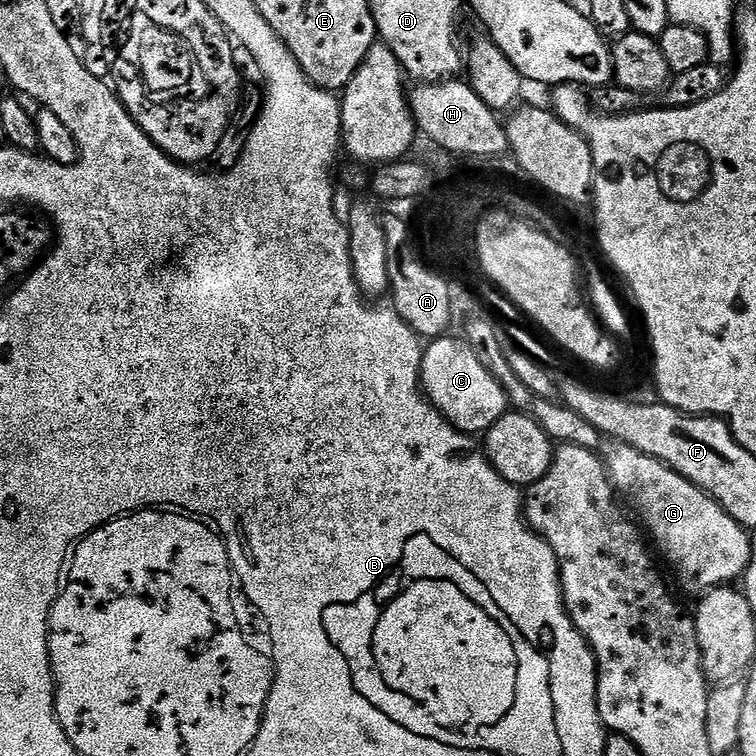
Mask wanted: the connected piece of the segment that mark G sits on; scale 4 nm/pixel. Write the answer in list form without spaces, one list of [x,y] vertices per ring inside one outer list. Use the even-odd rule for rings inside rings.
[[[616,442],[611,446],[612,449],[611,447],[607,449],[609,452],[608,456],[606,455],[606,467],[612,485],[629,505],[632,503],[636,507],[635,515],[642,521],[647,535],[651,537],[654,544],[656,539],[655,547],[658,552],[660,547],[661,554],[672,563],[677,578],[690,591],[700,592],[699,594],[707,594],[713,588],[722,588],[739,581],[754,560],[752,544],[748,541],[749,533],[746,529],[737,520],[730,518],[730,514],[726,514],[726,510],[722,510],[720,503],[713,500],[707,492],[703,492],[698,486],[679,476],[673,468],[667,468],[661,460],[642,454],[631,448],[629,444]]]

